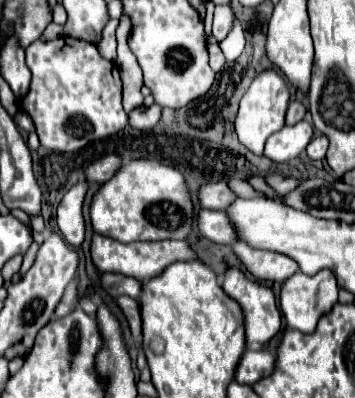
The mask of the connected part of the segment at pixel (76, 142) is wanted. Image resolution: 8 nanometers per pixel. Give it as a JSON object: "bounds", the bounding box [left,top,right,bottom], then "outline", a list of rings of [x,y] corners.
{"bounds":[20,36,128,152],"outline":[[[68,36],[50,42],[36,40],[26,48],[26,66],[32,72],[32,82],[20,106],[32,118],[44,148],[76,152],[94,140],[120,132],[128,124],[128,114],[122,108],[120,70],[102,58],[94,44]]]}

